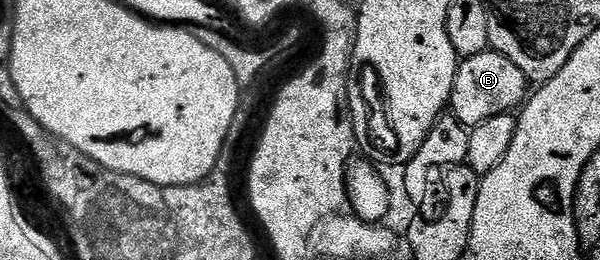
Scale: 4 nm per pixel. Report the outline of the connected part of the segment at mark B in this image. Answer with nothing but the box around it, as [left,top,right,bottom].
[449,49,529,129]

